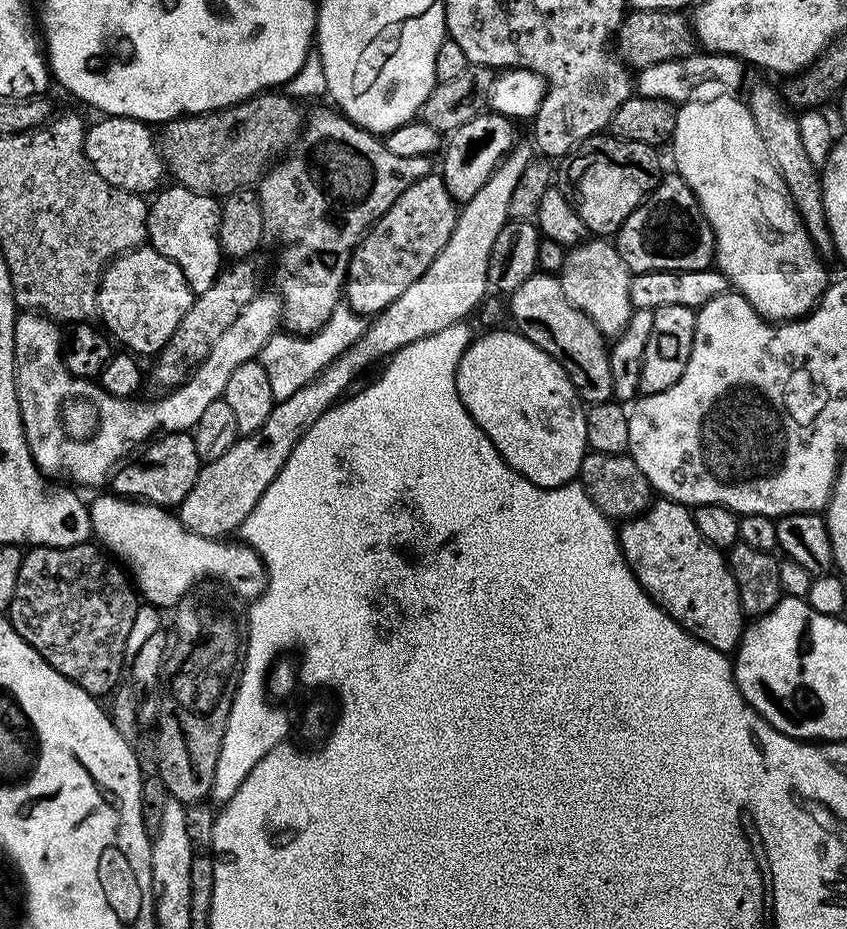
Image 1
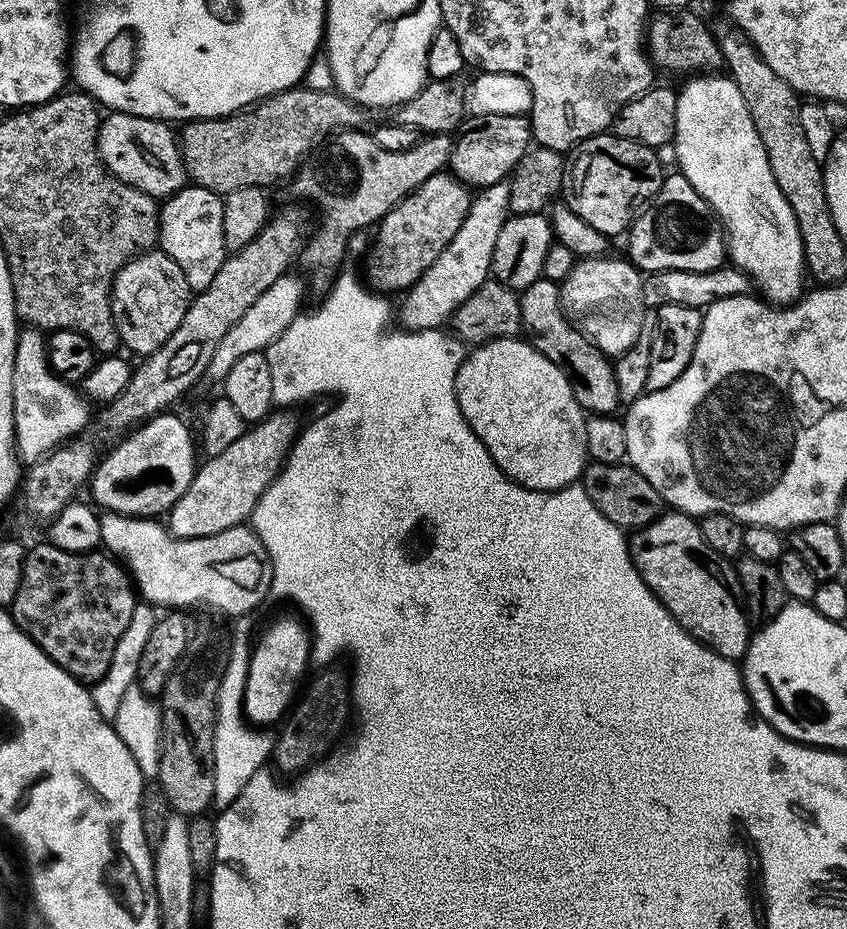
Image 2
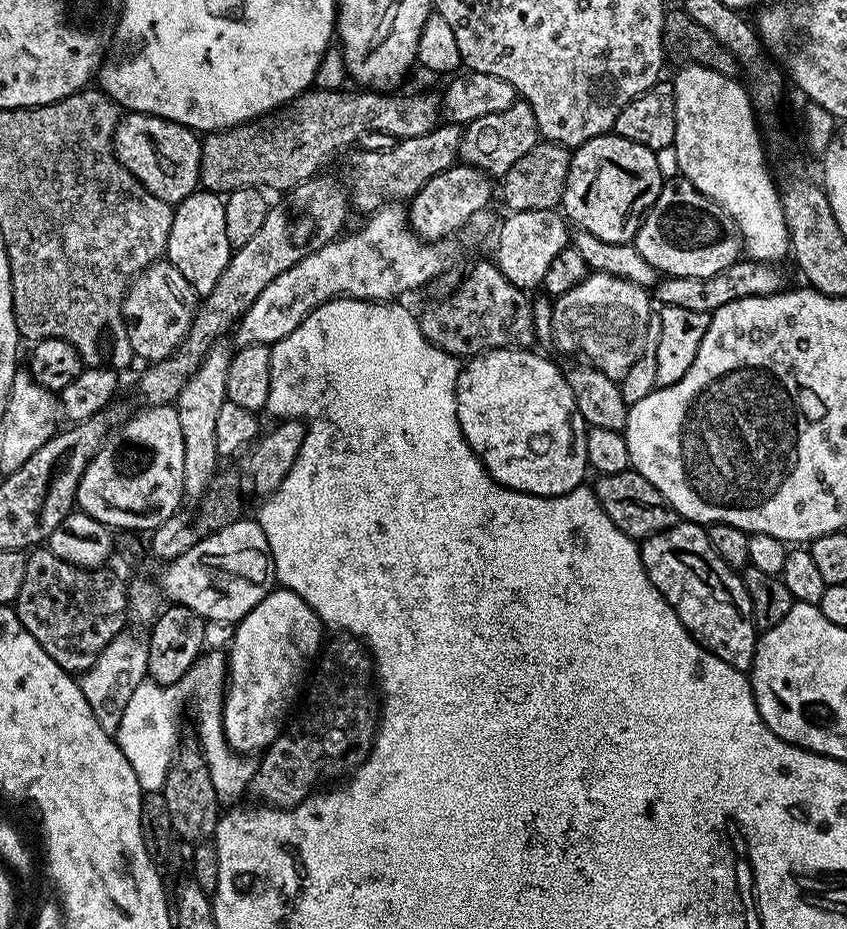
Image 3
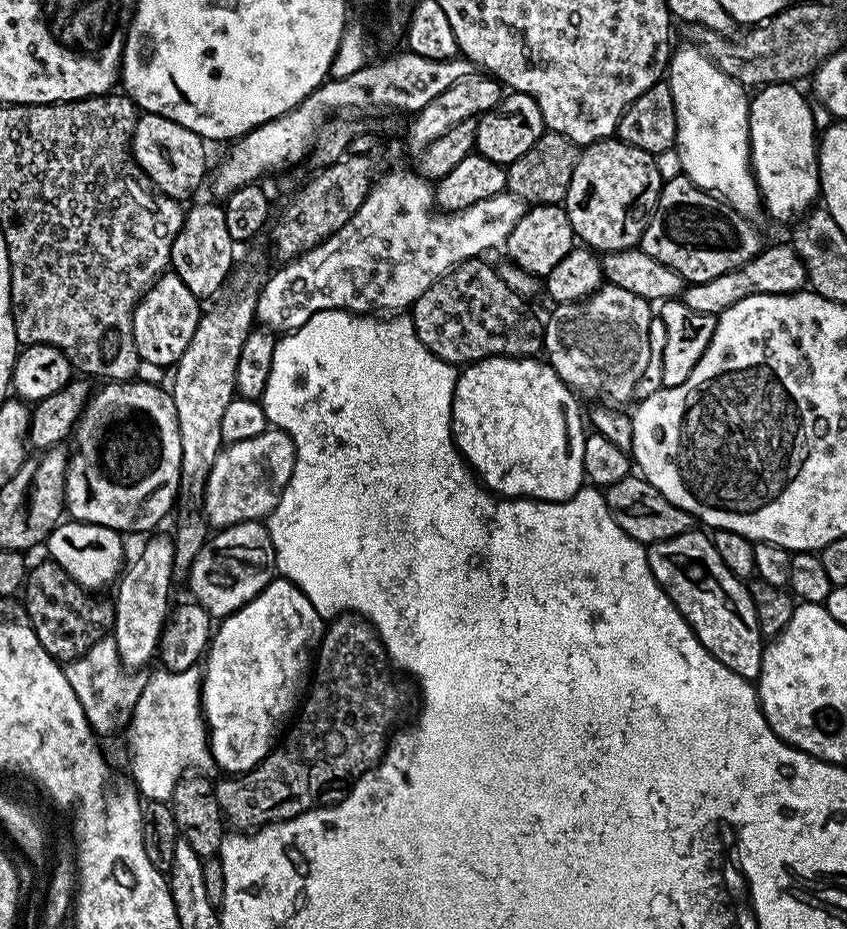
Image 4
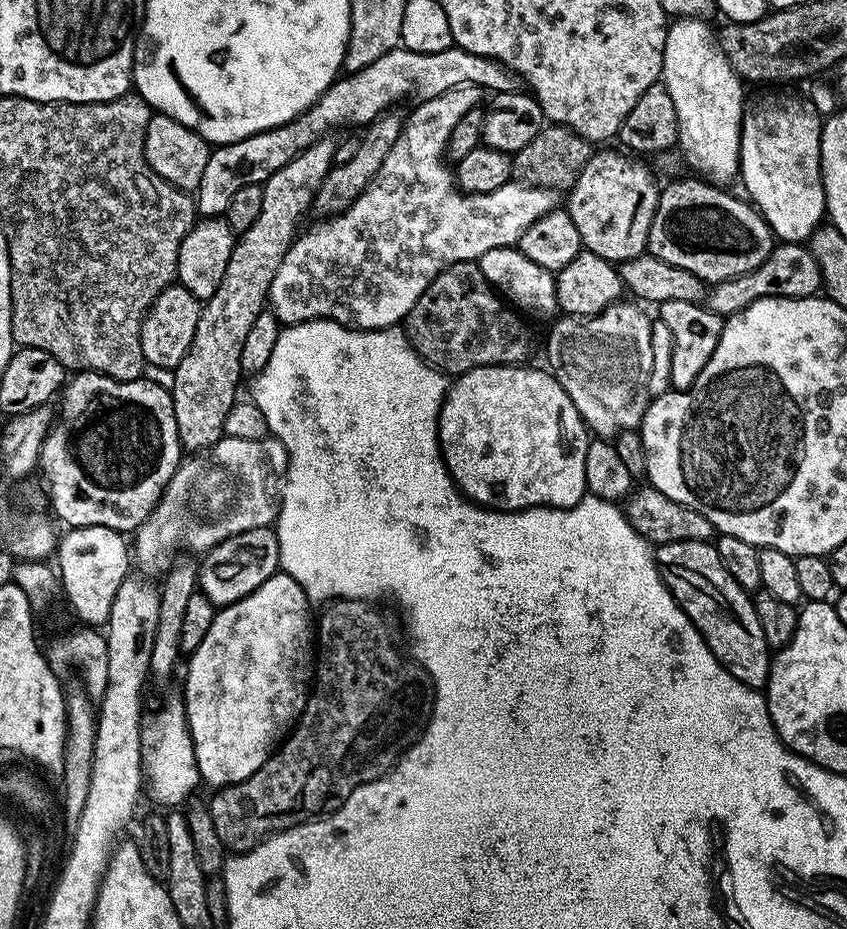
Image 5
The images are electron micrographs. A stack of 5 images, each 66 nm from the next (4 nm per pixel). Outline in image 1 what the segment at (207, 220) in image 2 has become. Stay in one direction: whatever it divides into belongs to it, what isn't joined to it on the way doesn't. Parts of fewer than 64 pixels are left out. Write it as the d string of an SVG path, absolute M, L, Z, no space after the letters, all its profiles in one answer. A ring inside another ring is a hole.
M164 186L148 206L147 243L158 254L170 258L186 278L193 294L210 290L222 271L220 250L220 204L217 197L198 194L189 188Z

